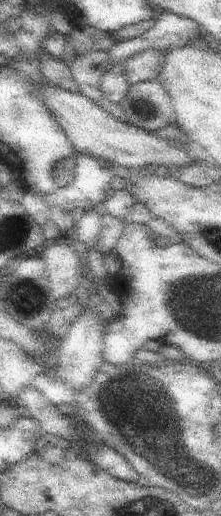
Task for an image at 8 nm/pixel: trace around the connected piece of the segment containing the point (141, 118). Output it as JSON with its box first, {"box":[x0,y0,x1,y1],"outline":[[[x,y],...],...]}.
{"box":[120,81,176,133],"outline":[[[160,81],[131,86],[120,108],[131,125],[155,133],[171,125],[176,116],[171,98]]]}

